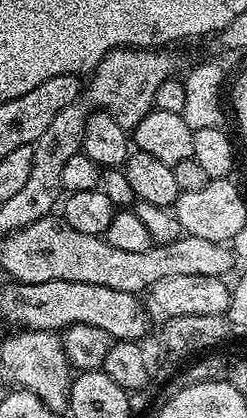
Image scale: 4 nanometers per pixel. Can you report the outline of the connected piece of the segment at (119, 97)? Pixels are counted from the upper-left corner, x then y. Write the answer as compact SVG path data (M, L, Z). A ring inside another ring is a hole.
M116 47L107 52L103 61L91 73L93 79L83 91L86 108L109 111L119 125L127 129L135 128L143 117L154 110L156 93L168 79L174 78L177 59L172 50L156 47Z

